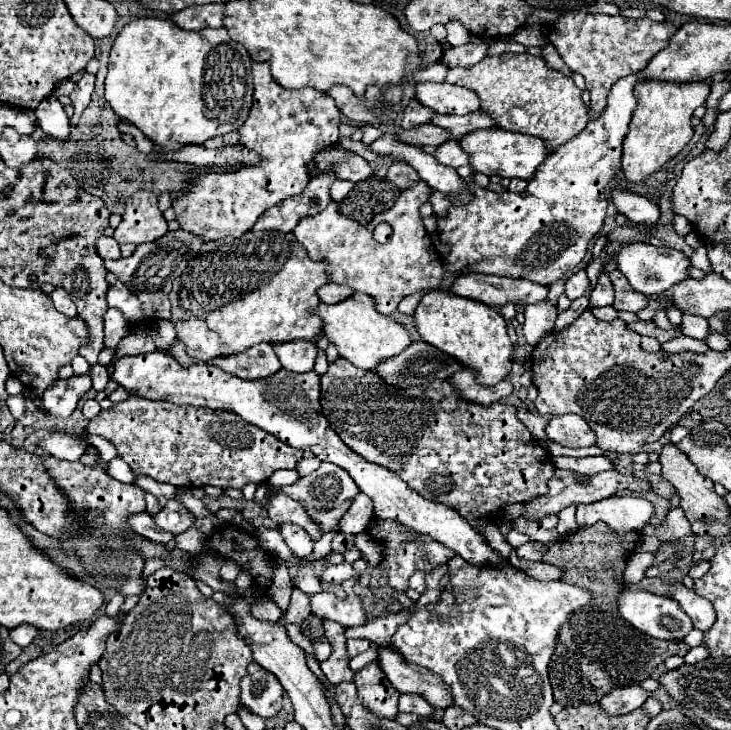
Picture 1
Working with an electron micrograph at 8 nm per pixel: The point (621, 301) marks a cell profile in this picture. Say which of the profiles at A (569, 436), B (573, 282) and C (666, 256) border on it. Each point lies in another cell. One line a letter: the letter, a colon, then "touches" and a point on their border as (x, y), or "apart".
A: apart
B: apart
C: touches (629, 282)

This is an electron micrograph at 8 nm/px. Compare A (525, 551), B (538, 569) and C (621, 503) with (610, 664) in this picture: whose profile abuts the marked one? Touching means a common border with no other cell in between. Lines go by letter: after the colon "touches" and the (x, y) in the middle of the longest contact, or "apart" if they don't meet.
A: touches (544, 553)
B: touches (554, 565)
C: touches (610, 528)

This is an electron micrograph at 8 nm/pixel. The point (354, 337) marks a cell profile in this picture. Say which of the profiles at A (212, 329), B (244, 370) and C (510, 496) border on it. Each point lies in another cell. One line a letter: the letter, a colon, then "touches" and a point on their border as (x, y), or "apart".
A: touches (318, 316)
B: apart
C: touches (355, 365)

